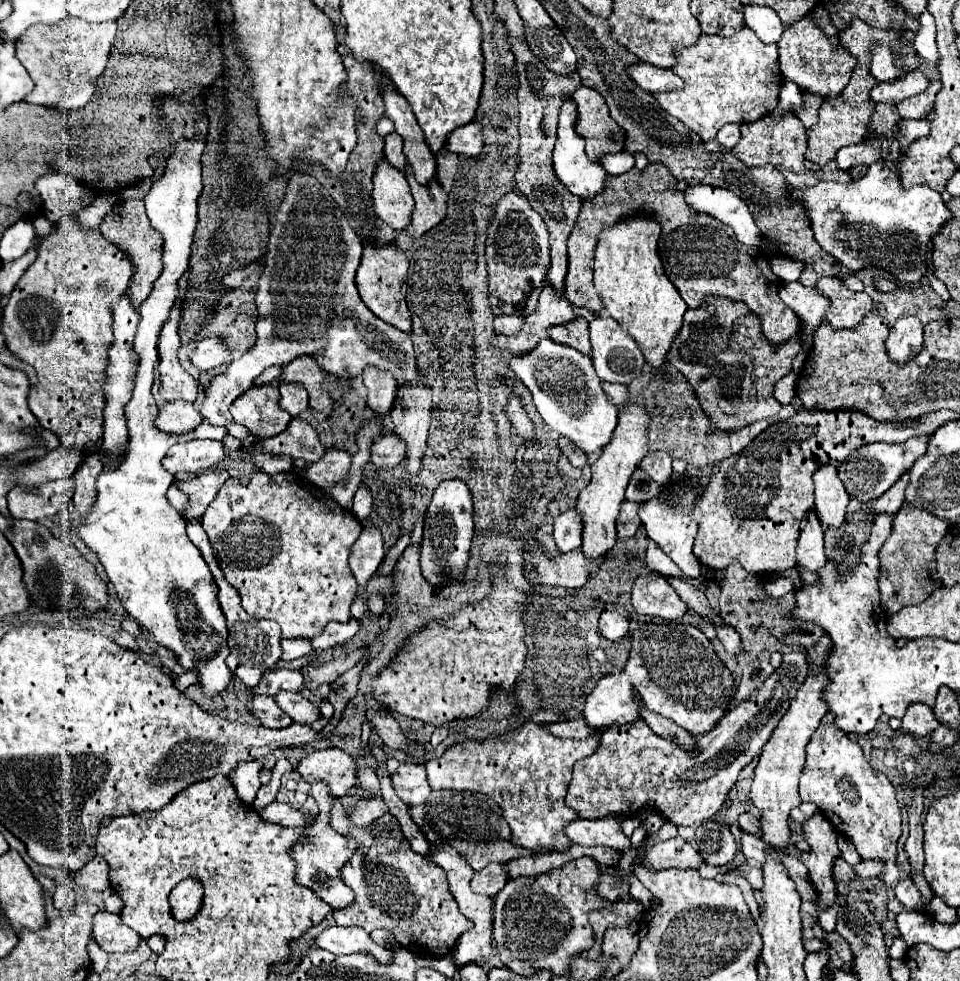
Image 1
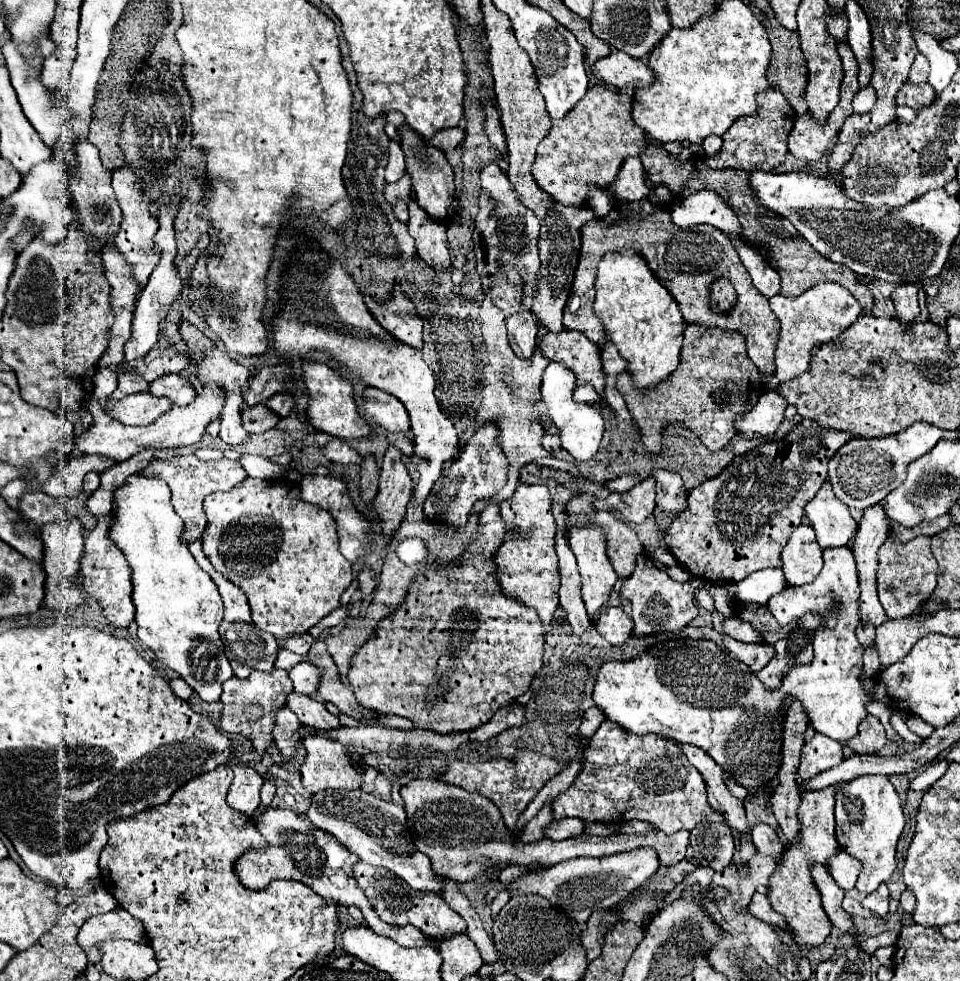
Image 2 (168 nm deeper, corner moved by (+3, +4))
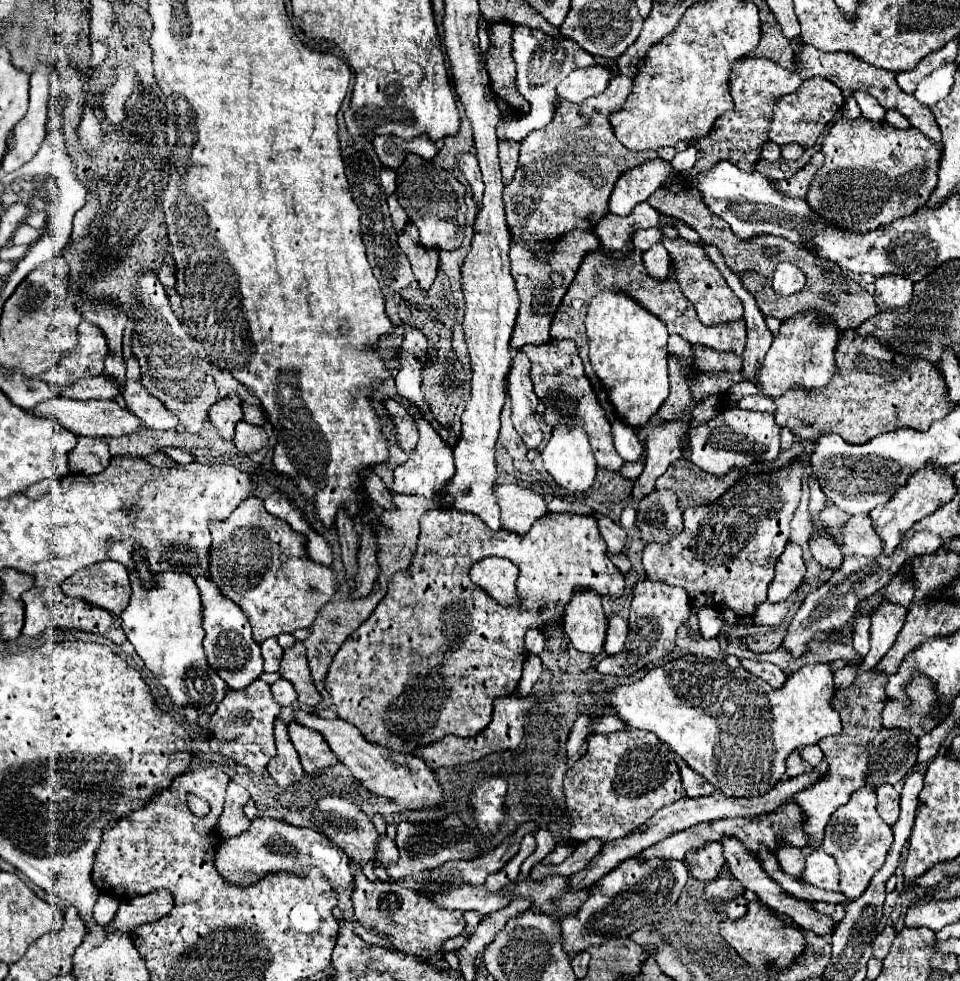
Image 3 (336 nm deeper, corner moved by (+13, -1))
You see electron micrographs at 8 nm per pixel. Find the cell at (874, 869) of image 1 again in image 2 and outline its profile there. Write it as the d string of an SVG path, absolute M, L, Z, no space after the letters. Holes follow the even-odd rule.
M842 850L836 858L832 858L832 862L828 862L828 870L842 890L852 890L862 870L862 862Z

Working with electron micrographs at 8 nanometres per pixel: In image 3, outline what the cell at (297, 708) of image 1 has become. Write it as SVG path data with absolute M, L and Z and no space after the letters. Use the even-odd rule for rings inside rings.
M300 709L296 711L294 721L322 733L338 761L350 769L354 779L358 779L370 795L386 797L398 803L402 809L430 809L444 803L438 779L434 777L432 769L416 755L398 755L396 751L386 751L386 747L374 747L374 743L366 743L366 739L358 735L358 729L354 725L342 719L320 719L318 715Z

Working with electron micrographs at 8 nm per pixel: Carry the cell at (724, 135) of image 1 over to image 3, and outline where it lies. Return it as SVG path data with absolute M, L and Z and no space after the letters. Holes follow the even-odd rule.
M690 143L686 151L676 153L676 157L670 161L670 165L672 165L672 169L676 173L688 173L694 167L694 163L696 163L696 155L698 155L698 149Z

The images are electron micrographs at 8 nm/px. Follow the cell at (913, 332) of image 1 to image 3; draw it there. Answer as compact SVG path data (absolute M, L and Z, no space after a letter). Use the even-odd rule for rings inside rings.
M884 275L876 279L876 295L880 295L882 303L896 309L906 305L912 299L912 281L902 275Z

